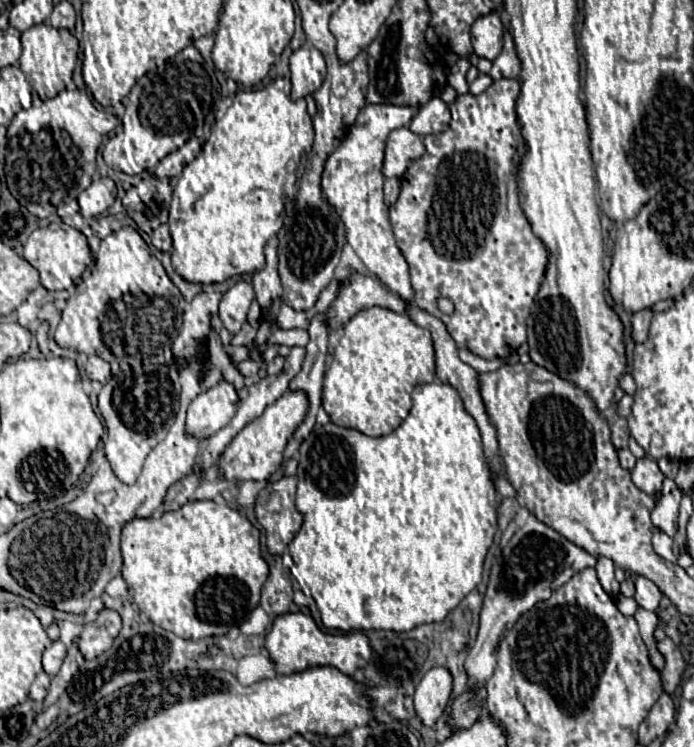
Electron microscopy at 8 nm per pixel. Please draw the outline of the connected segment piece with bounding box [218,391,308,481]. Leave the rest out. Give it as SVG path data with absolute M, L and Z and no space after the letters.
M286 391L274 405L268 405L266 411L254 419L250 425L246 425L234 441L226 447L226 451L220 457L220 473L224 473L226 479L230 481L244 481L244 479L254 479L254 481L266 481L282 463L282 451L296 431L296 427L304 421L308 413L308 397L304 391Z

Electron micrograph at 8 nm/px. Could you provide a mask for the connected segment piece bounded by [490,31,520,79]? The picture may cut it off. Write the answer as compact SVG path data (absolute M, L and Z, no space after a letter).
M504 33L504 49L502 53L492 61L492 69L490 69L490 77L492 79L516 79L518 77L518 57L514 57L514 41L510 41L510 33Z

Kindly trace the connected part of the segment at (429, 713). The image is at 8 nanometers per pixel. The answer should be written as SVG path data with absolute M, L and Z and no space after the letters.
M432 667L416 687L414 705L424 725L432 727L444 713L452 693L452 675L446 667Z

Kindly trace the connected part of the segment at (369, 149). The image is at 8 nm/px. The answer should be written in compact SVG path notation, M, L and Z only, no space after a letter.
M366 105L360 109L356 123L350 127L344 141L334 149L324 165L322 173L322 197L338 213L344 223L346 239L352 249L360 255L364 265L372 275L376 275L390 291L412 301L412 287L408 277L408 265L396 247L390 221L386 217L386 205L382 201L382 161L386 137L392 129L408 127L410 119L416 115L414 107L396 107L396 105Z

